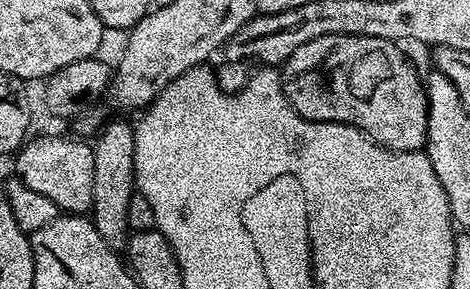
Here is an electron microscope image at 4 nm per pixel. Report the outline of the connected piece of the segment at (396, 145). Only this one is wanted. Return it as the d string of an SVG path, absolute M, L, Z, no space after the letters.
M338 35L317 69L304 69L312 61L312 49L294 51L282 66L280 82L286 99L307 121L331 121L353 125L366 136L395 149L415 153L428 144L430 114L428 90L412 61L395 41L377 37Z

